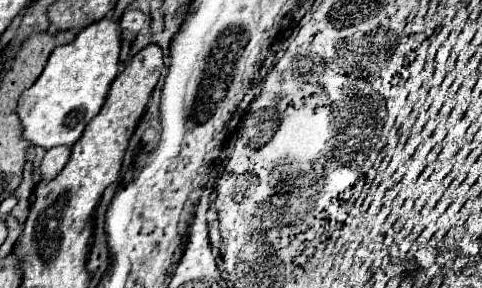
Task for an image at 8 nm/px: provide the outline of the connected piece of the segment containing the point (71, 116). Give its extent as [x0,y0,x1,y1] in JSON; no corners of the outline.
[18,18,120,150]

